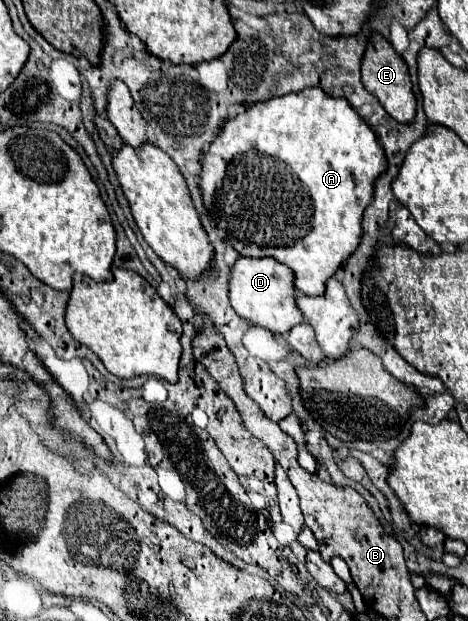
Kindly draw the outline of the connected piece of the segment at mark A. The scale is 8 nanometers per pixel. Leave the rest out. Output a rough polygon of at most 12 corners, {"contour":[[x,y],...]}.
{"contour":[[321,88],[249,104],[207,214],[299,294],[361,238],[383,148]]}

